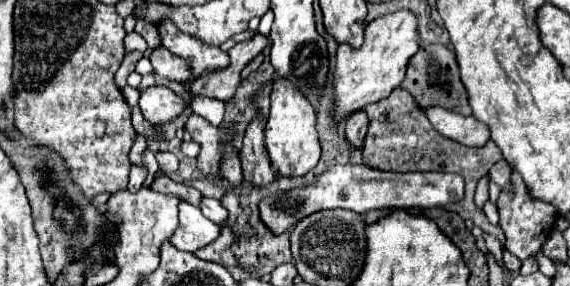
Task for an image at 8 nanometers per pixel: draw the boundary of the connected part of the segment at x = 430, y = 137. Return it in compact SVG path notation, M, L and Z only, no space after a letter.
M396 88L392 92L392 96L388 96L386 100L380 100L380 104L368 106L366 114L368 114L370 124L368 124L368 134L364 140L364 150L362 150L364 158L362 160L368 168L374 168L374 170L378 168L378 170L386 170L386 172L432 172L432 170L436 170L436 172L456 172L456 174L464 176L464 182L466 182L464 200L460 204L444 206L444 210L456 212L462 220L472 220L484 232L494 234L500 238L500 242L504 242L502 230L498 226L490 224L488 218L484 216L484 212L480 208L476 208L476 204L474 204L474 190L476 190L478 180L490 172L492 164L502 160L502 152L492 140L484 148L468 148L468 146L456 144L454 140L448 140L448 138L436 134L436 130L428 122L426 114L422 112L420 104L404 88Z

